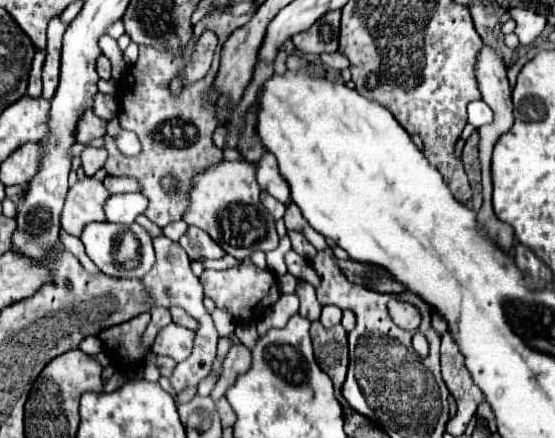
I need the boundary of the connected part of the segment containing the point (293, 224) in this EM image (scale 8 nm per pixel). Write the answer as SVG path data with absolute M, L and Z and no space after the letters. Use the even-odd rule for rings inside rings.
M293 201L287 203L287 211L285 211L285 227L287 229L293 229L293 231L299 231L307 237L307 241L311 241L317 249L325 249L327 243L325 243L325 237L321 237L321 233L317 233L307 221L305 217L301 215L301 211L297 209L297 205L293 205Z

